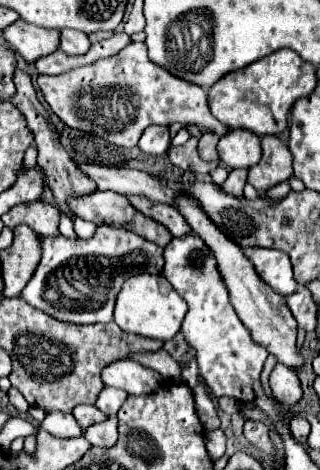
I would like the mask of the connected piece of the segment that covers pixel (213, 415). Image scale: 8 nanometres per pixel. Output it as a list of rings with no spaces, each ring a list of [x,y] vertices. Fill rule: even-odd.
[[[203,382],[193,390],[193,396],[195,396],[195,410],[197,410],[197,414],[199,414],[199,420],[201,420],[203,428],[205,428],[205,430],[219,428],[219,416],[217,416],[215,402],[213,402],[211,396],[207,394]]]

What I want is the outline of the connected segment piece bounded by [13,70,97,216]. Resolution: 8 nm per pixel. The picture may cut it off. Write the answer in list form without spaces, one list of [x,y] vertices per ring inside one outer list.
[[[15,70],[15,76],[13,76],[13,82],[15,82],[15,88],[17,88],[17,94],[13,98],[13,104],[21,110],[21,114],[27,118],[27,124],[35,136],[35,146],[39,150],[39,156],[37,156],[37,168],[43,172],[43,178],[47,182],[47,186],[51,188],[57,204],[59,204],[59,210],[69,214],[71,216],[71,210],[67,208],[67,196],[85,196],[87,192],[95,192],[97,186],[95,182],[83,174],[83,170],[79,168],[79,164],[65,152],[65,148],[61,146],[59,142],[59,134],[57,130],[53,128],[53,124],[49,122],[49,114],[45,112],[45,108],[39,104],[37,100],[37,92],[31,84],[31,76],[23,70]]]

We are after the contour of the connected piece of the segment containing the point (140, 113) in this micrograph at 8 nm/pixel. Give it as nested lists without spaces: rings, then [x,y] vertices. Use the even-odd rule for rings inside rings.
[[[131,42],[123,52],[111,58],[101,58],[95,64],[73,68],[59,76],[39,76],[37,84],[47,104],[65,126],[89,134],[95,132],[95,136],[123,148],[135,148],[143,130],[153,124],[195,124],[219,136],[229,130],[207,110],[207,92],[153,64],[147,58],[145,42]],[[115,88],[125,88],[125,92],[115,94]],[[127,92],[133,92],[131,112],[127,112]]]

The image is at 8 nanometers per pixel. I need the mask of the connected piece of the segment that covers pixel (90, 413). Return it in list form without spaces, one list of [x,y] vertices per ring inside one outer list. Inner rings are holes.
[[[77,406],[75,410],[73,410],[73,416],[75,416],[75,420],[79,422],[79,426],[83,428],[83,430],[87,430],[91,424],[97,424],[97,422],[105,422],[109,416],[107,414],[103,414],[103,412],[99,412],[95,406]]]

